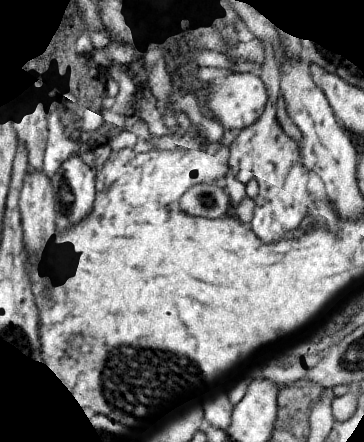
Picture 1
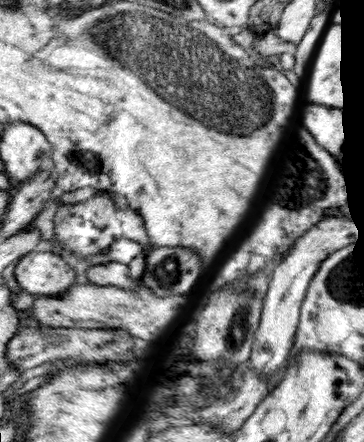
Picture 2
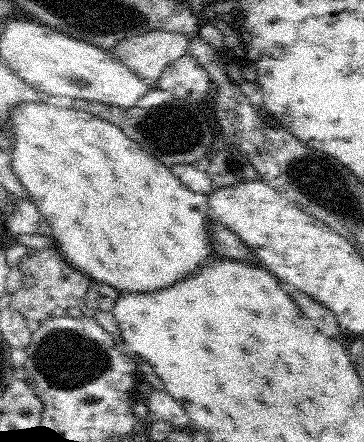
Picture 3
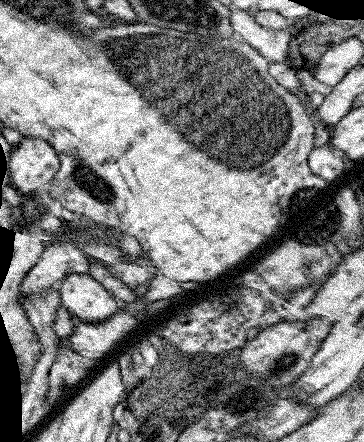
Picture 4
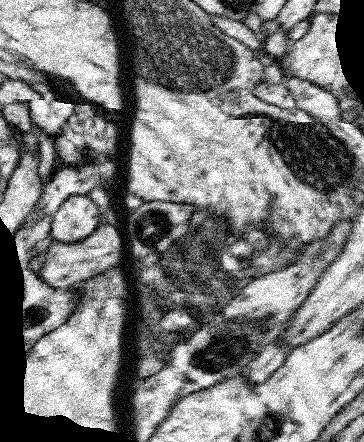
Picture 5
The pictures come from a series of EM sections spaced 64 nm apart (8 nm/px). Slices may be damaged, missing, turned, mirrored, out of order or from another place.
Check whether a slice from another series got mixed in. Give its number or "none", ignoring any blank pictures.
3

